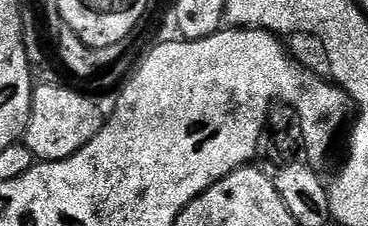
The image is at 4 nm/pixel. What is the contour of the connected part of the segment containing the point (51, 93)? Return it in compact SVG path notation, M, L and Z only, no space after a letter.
M44 83L33 86L29 125L24 131L22 142L37 160L53 163L68 159L78 153L100 132L102 115L92 99L87 99L72 87L60 83Z

